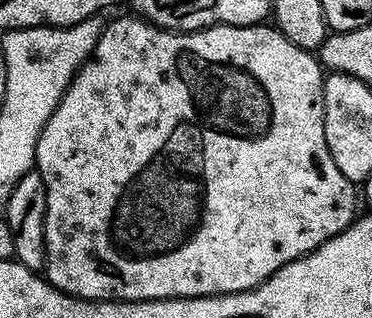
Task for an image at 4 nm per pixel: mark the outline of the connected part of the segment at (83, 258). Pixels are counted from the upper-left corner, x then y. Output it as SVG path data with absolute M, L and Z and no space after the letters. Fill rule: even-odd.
M138 16L130 18L118 18L110 22L100 30L97 42L94 45L94 53L86 62L77 69L77 73L70 82L70 86L63 93L59 106L50 111L50 118L42 130L42 135L36 148L37 173L42 173L42 182L46 185L46 206L44 205L44 255L46 254L46 271L44 277L51 286L63 290L66 294L73 294L75 298L87 300L101 300L104 302L147 302L157 298L208 298L211 294L238 294L241 290L252 290L271 278L279 268L288 262L295 262L297 258L303 257L307 251L317 250L322 243L336 236L341 230L345 230L351 222L355 221L354 194L350 191L350 182L347 171L341 170L336 160L330 154L326 143L326 124L328 115L326 113L327 91L322 91L323 67L317 57L311 51L301 50L295 42L290 42L282 35L281 30L273 25L267 26L238 26L239 24L210 24L205 28L194 28L191 34L173 34L170 30L161 30L158 24L151 24ZM306 222L307 238L306 246L298 233Z

